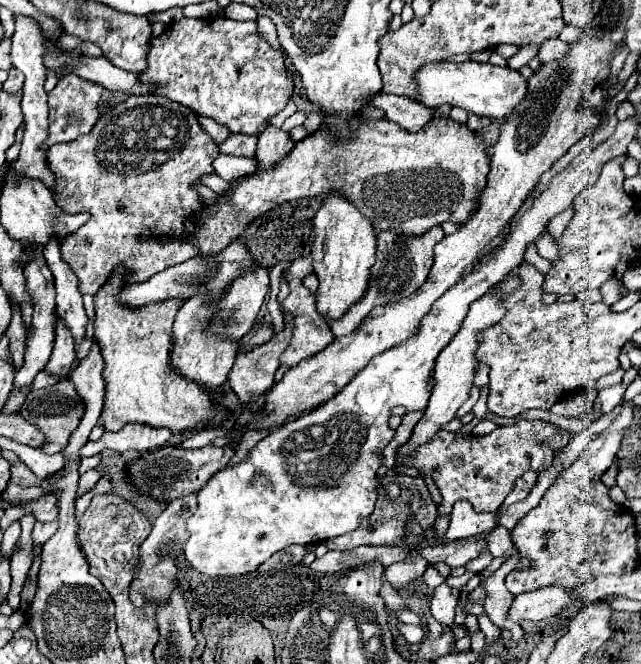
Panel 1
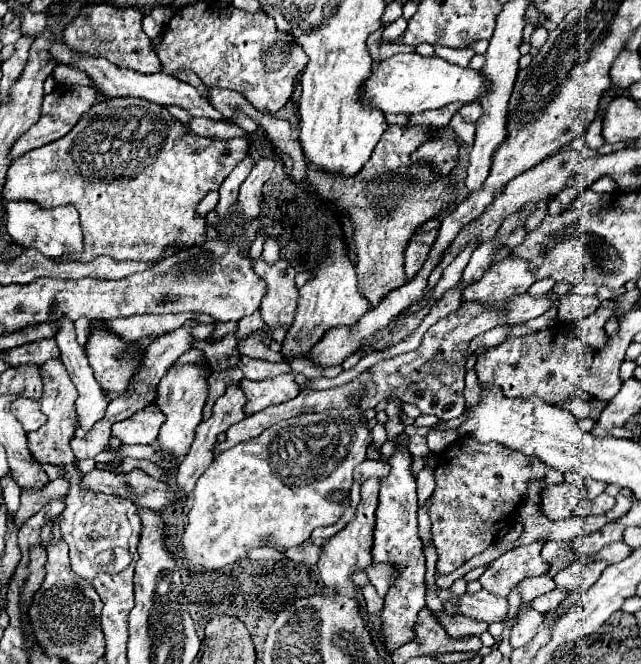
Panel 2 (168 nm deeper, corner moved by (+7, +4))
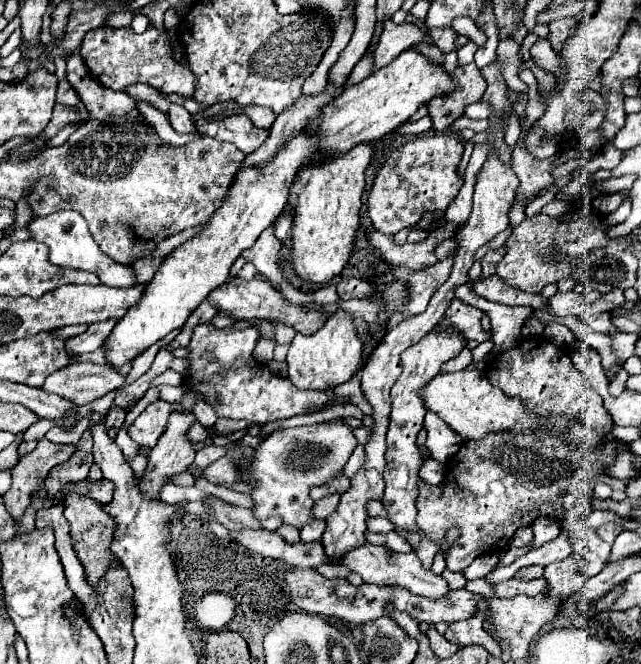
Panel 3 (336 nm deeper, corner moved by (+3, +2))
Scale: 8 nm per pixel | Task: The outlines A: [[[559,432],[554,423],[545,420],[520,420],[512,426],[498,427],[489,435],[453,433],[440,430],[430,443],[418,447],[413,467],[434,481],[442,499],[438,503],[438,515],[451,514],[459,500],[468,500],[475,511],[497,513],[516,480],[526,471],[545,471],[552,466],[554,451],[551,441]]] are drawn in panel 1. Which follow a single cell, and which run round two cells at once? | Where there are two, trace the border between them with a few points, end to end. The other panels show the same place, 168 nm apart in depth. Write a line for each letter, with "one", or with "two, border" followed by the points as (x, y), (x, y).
A: one

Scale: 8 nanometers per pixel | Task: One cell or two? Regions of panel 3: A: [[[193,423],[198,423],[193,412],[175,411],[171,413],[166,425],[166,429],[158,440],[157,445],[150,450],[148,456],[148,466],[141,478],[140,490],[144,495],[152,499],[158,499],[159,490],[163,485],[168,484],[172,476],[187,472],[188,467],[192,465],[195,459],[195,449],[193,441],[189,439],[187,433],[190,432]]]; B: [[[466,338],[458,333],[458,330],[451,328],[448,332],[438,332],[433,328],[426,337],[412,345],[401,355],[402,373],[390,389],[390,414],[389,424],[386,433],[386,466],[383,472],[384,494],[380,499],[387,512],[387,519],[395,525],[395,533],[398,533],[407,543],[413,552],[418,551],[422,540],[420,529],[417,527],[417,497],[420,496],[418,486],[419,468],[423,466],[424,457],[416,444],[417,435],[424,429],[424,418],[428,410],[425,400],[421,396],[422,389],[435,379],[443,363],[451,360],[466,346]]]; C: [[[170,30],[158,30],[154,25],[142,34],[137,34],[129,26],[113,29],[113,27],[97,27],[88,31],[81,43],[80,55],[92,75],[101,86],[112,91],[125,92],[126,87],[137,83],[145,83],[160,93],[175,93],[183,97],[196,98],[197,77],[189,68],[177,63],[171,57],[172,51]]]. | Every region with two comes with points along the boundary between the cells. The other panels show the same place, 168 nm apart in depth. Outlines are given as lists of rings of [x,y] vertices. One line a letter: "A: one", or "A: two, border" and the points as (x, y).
A: one
B: one
C: one

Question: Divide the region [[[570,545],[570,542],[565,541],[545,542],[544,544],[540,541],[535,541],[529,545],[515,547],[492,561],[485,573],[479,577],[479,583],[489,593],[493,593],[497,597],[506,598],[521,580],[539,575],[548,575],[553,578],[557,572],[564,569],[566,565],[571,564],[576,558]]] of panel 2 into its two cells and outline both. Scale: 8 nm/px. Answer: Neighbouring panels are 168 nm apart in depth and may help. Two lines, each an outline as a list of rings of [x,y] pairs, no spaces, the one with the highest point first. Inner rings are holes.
[[[535,541],[509,550],[489,564],[479,583],[489,593],[506,598],[521,580],[547,575],[550,564],[542,558],[542,547],[544,544]]]
[[[565,541],[544,543],[542,558],[550,564],[547,575],[551,578],[576,559],[570,545],[570,542]]]

